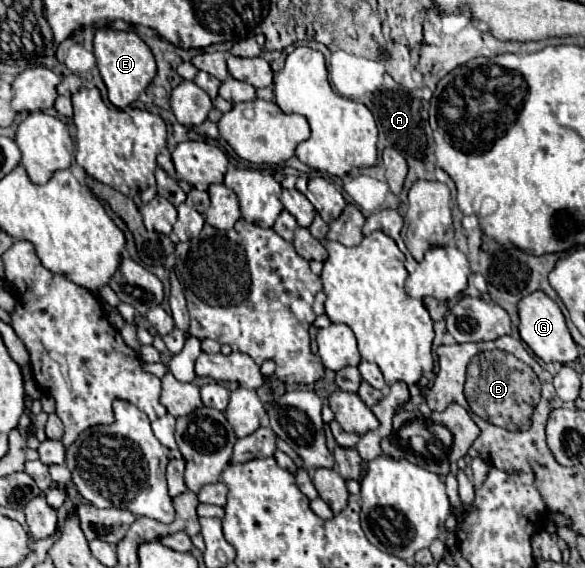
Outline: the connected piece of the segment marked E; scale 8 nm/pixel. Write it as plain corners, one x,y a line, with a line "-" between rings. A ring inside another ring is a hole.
98,28
94,32
94,56
96,56
96,66
100,70
100,76
108,88
108,100
120,110
128,108
134,100
138,100
140,92
144,92
146,86
156,76
154,56
146,46
146,42
136,32

